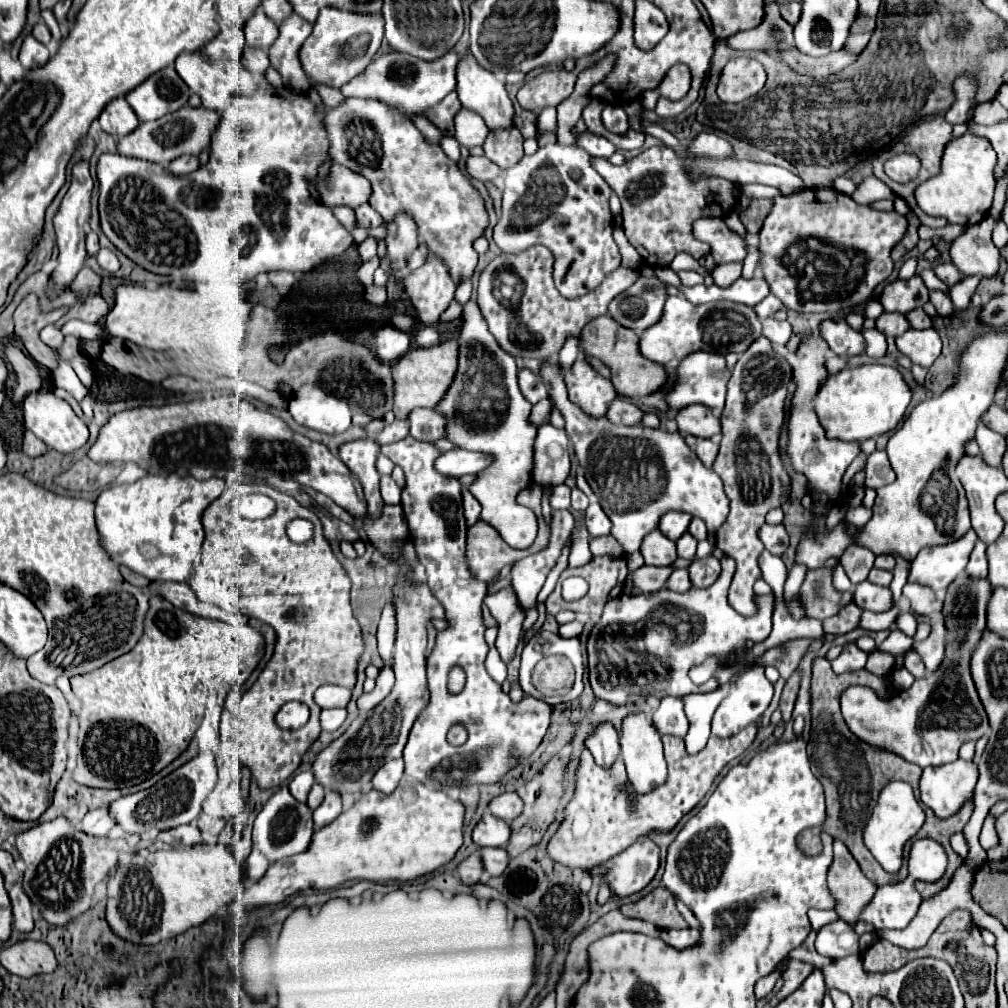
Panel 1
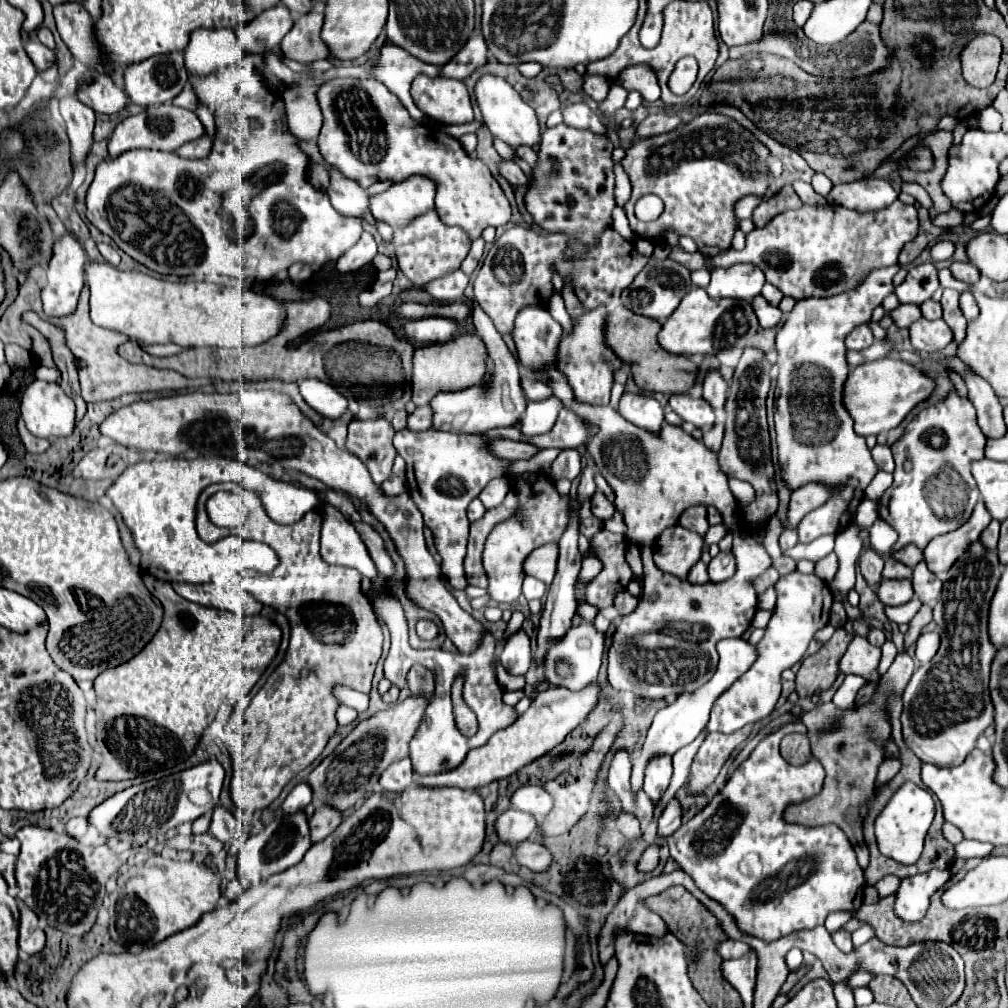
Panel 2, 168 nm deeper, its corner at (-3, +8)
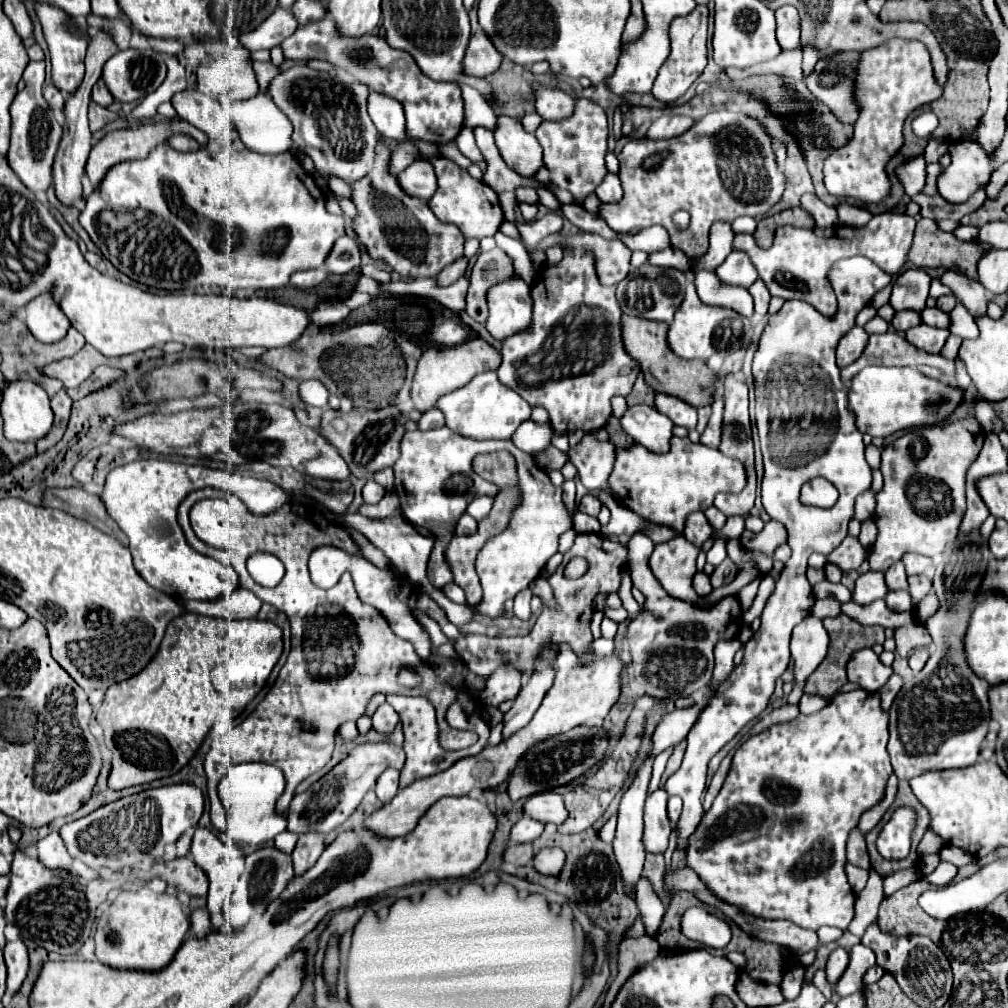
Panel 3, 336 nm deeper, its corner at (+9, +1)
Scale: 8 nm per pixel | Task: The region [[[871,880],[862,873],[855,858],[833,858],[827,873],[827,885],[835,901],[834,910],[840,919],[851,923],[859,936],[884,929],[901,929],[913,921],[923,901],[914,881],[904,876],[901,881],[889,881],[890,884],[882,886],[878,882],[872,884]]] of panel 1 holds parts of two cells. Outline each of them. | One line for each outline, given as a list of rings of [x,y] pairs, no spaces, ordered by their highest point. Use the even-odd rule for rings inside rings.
[[[833,858],[827,873],[827,885],[840,919],[849,923],[856,921],[876,893],[878,882],[872,884],[871,880],[862,873],[855,858]]]
[[[904,876],[901,881],[889,883],[886,886],[878,884],[870,902],[851,923],[859,936],[867,932],[904,928],[917,915],[923,899],[915,889],[915,882]]]

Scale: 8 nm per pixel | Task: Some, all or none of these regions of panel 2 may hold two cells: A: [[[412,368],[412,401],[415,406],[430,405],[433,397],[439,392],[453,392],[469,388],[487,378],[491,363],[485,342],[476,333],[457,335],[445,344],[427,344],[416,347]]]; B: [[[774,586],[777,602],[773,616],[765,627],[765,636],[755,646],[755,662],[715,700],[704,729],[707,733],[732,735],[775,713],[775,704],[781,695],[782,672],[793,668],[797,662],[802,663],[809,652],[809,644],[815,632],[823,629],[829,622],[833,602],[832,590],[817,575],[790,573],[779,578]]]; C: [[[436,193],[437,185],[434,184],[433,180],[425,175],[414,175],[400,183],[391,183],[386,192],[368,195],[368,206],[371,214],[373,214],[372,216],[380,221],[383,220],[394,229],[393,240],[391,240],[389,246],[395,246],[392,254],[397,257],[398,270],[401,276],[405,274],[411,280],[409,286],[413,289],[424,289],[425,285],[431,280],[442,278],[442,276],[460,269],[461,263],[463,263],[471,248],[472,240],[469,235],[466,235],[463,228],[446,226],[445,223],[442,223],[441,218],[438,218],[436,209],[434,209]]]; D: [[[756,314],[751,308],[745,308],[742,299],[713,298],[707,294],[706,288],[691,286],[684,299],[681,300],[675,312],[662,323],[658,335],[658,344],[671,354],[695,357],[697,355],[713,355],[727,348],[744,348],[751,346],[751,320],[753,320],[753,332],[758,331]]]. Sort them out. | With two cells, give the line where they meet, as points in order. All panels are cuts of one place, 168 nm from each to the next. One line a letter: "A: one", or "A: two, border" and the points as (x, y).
A: one
B: one
C: two, border (433, 209), (416, 215), (405, 225), (394, 229)
D: one

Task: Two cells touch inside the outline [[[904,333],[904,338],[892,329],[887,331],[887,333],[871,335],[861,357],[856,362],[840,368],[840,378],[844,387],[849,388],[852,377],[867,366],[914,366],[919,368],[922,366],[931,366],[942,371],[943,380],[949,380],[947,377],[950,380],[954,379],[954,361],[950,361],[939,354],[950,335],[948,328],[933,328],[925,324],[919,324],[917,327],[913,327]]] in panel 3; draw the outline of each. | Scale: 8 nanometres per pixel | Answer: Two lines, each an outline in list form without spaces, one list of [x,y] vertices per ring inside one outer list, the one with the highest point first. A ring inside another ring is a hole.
[[[919,324],[904,333],[905,340],[911,345],[934,354],[940,353],[950,335],[948,328],[933,328],[925,324]]]
[[[892,329],[887,333],[871,335],[861,357],[856,362],[840,368],[844,387],[849,388],[852,377],[867,366],[931,366],[942,371],[943,380],[949,380],[947,377],[953,380],[955,375],[953,360],[918,349]]]

